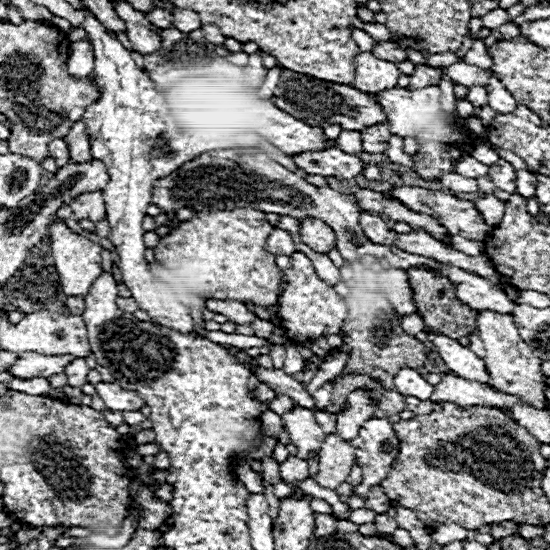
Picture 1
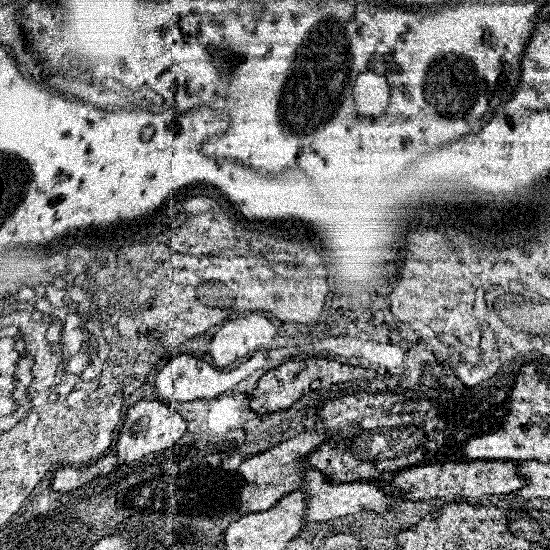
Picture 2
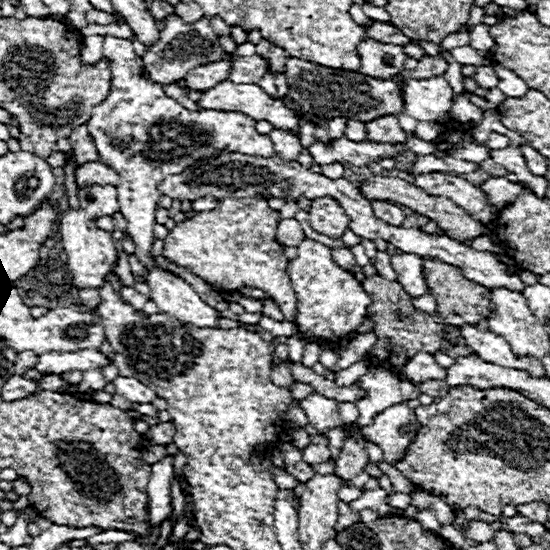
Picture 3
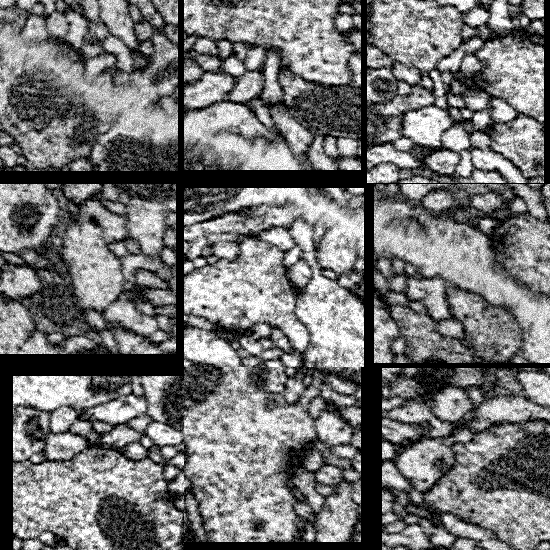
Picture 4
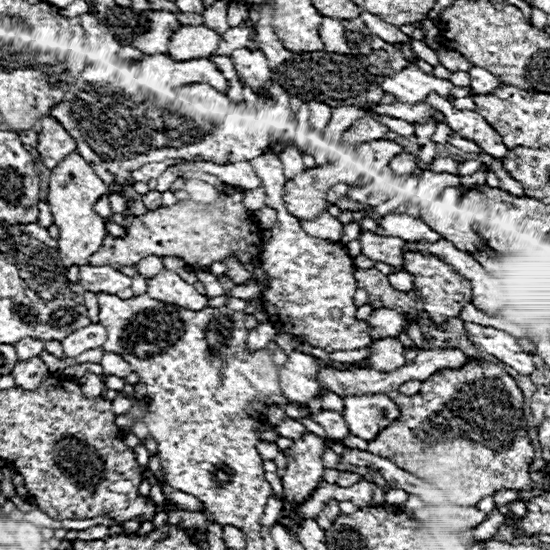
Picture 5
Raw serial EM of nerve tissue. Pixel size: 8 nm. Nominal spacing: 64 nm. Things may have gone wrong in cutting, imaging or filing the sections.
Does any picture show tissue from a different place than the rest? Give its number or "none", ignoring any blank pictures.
2

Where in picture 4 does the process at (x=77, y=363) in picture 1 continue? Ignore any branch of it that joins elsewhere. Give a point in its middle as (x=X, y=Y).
(x=120, y=436)

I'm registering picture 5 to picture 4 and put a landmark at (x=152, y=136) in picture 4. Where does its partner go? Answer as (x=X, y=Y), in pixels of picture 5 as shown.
(x=123, y=88)

